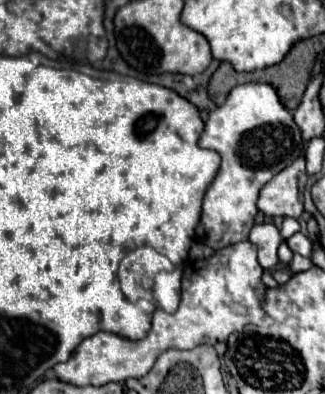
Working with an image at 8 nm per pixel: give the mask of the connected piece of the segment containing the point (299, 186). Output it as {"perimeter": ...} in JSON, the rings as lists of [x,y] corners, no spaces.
{"perimeter":[[[298,157],[292,165],[282,169],[260,191],[258,209],[270,217],[294,217],[304,211],[303,190],[308,180],[304,157]]]}

